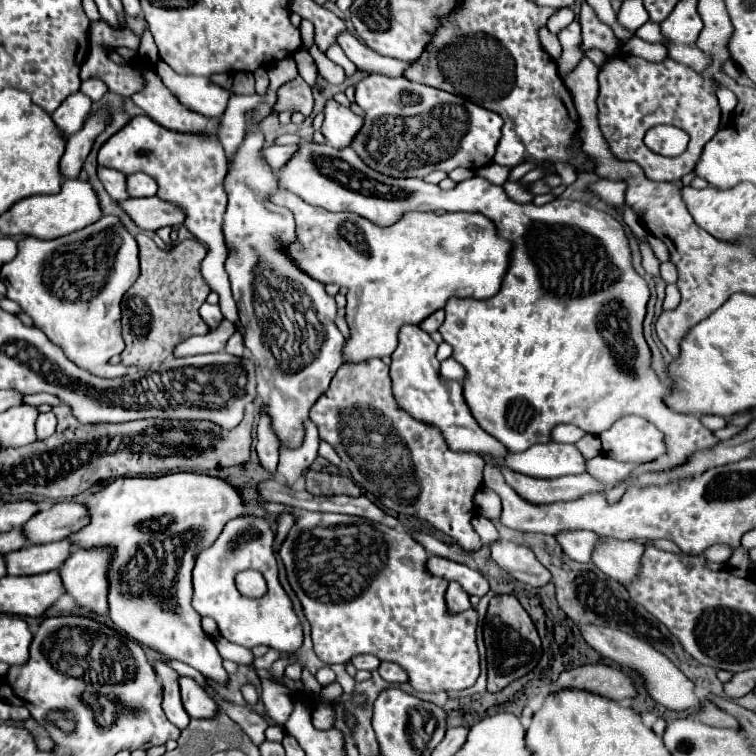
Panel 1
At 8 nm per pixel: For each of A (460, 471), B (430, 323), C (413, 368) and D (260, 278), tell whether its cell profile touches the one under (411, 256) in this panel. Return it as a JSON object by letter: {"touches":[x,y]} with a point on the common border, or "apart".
{"A":{"touches":[364,361]},"B":{"touches":[430,314]},"C":{"touches":[397,335]},"D":{"touches":[293,240]}}

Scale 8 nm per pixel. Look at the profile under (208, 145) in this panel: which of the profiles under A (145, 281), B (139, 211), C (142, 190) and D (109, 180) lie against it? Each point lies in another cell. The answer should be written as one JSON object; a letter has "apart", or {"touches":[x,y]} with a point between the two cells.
{"A":{"touches":[202,261]},"B":{"touches":[173,204]},"C":{"touches":[149,175]},"D":{"touches":[112,168]}}

